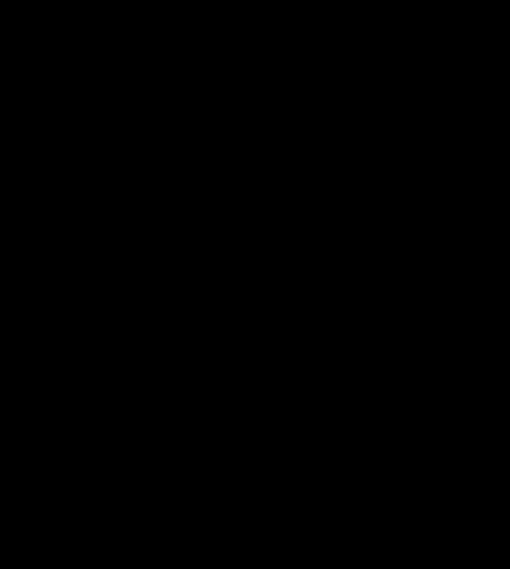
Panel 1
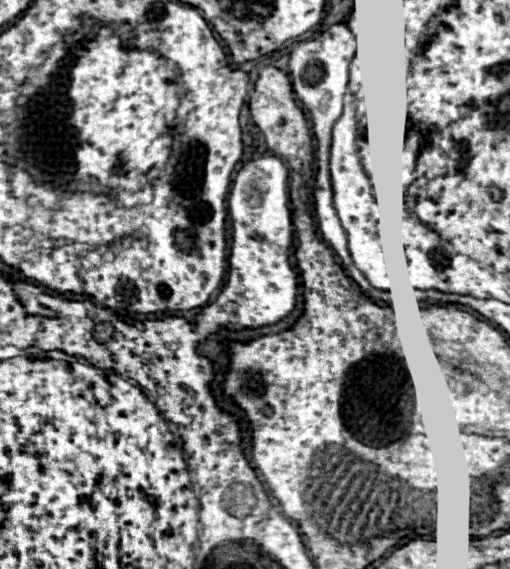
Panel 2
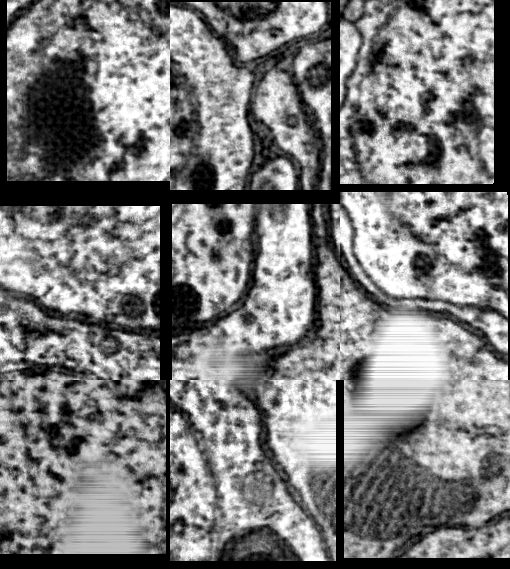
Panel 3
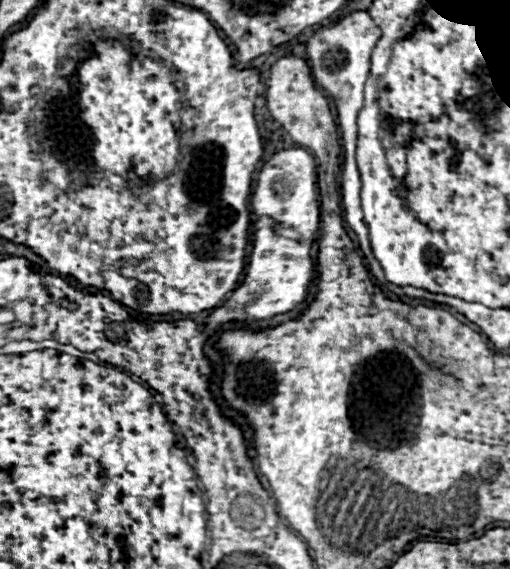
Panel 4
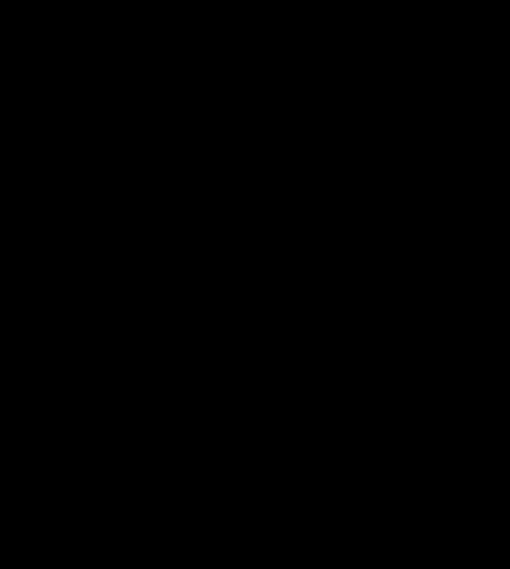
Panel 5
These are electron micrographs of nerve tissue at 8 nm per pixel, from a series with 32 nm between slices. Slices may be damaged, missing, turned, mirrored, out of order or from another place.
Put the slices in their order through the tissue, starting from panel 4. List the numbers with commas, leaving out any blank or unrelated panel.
4, 2, 3

